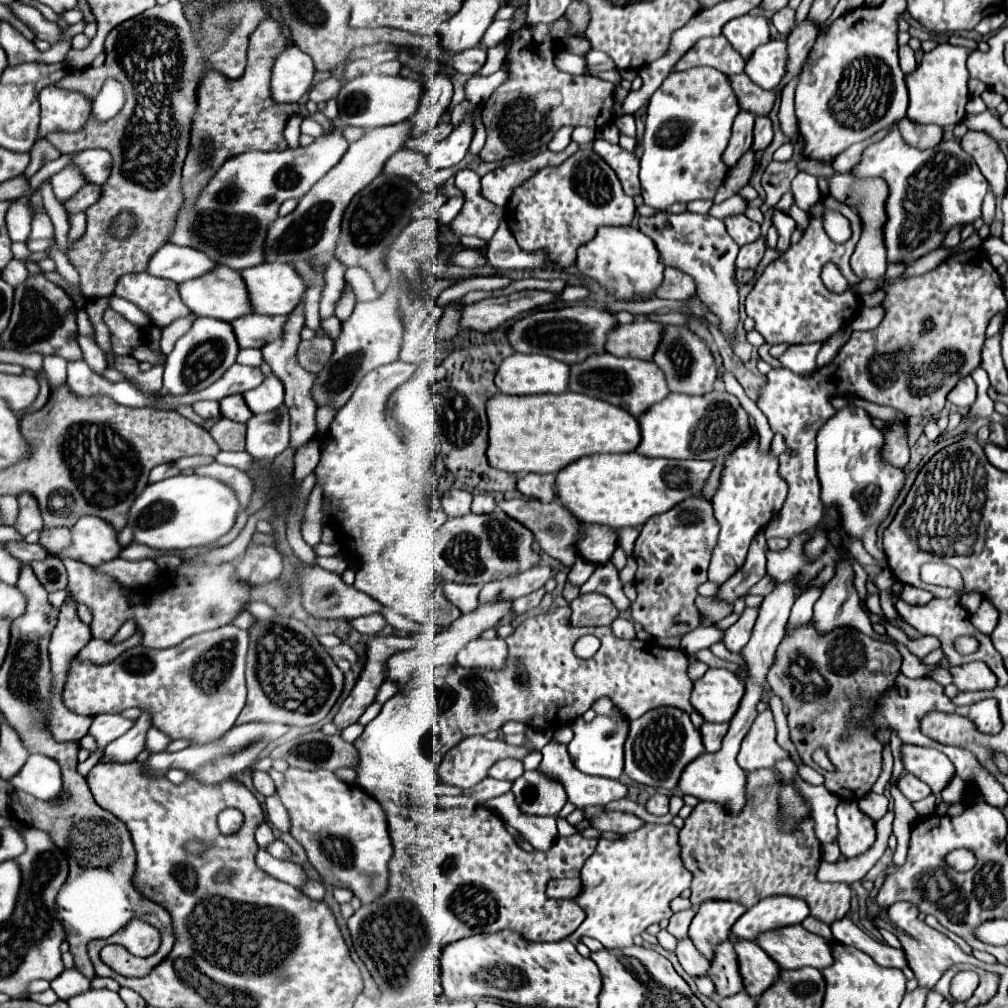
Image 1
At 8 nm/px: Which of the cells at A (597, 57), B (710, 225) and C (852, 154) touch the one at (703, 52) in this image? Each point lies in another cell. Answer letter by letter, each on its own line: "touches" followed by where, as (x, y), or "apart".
A: apart
B: apart
C: apart

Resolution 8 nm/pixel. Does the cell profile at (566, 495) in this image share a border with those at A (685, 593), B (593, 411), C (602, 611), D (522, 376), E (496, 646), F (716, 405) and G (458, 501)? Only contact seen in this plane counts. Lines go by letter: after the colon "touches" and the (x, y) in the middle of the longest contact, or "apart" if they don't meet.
A: touches (670, 507)
B: touches (593, 454)
C: apart
D: apart
E: apart
F: touches (671, 458)
G: apart

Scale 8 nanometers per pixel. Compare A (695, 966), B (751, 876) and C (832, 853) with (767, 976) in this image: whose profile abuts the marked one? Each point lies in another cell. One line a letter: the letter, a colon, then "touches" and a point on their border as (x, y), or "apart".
A: apart
B: apart
C: apart

